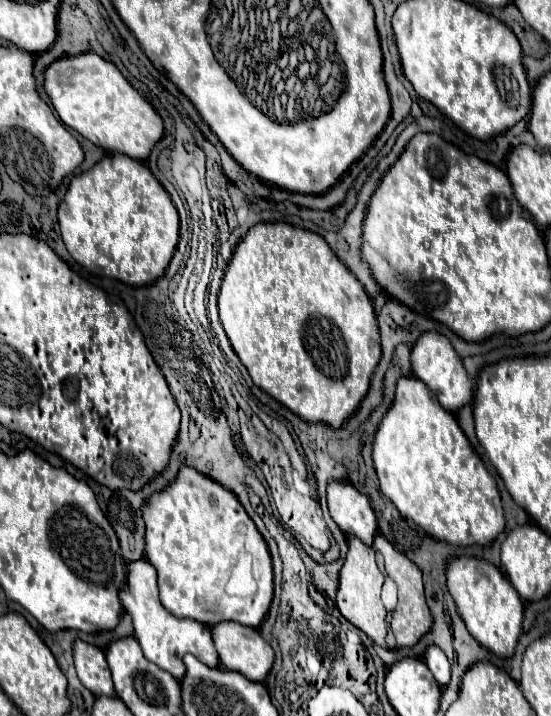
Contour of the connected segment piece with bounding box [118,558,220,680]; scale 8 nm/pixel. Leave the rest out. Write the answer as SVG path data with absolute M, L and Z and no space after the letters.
M146 558L134 560L134 564L126 566L126 582L124 588L120 588L120 602L124 610L132 616L134 624L134 636L140 638L140 646L144 650L144 656L160 666L162 670L170 672L174 678L182 680L186 674L186 666L182 662L184 654L194 654L202 664L216 668L218 662L218 652L214 648L210 628L204 624L190 620L190 618L174 618L160 602L158 598L158 586L156 586L156 570Z

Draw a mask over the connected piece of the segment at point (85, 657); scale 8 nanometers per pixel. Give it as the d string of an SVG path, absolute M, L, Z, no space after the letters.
M74 640L72 644L74 666L80 682L94 694L94 696L114 696L112 676L104 658L104 652L84 640Z

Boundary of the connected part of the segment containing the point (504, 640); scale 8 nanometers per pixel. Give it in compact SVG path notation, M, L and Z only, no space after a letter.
M472 556L452 558L446 568L446 578L448 592L452 594L458 614L462 616L468 632L496 656L510 658L522 632L522 612L524 612L524 604L518 592L514 592L510 580L506 580L502 570L490 564L488 560Z

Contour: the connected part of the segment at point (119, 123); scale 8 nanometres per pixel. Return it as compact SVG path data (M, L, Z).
M94 52L54 60L44 72L44 92L50 96L54 110L66 126L108 152L146 160L154 144L164 134L162 118L154 108L138 94L136 88L130 86L112 62Z

